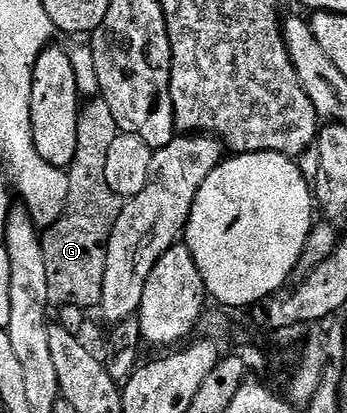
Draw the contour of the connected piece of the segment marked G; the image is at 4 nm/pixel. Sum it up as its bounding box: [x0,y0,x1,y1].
[42,95,125,311]

